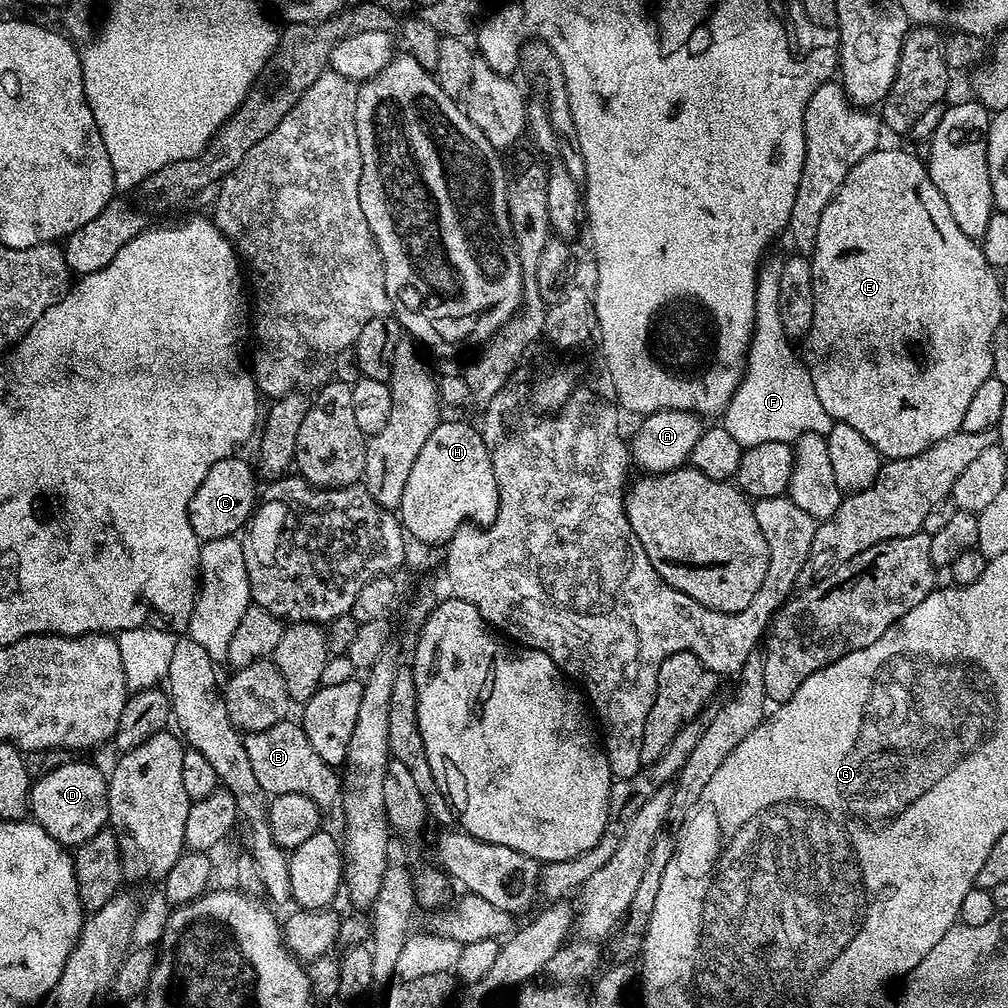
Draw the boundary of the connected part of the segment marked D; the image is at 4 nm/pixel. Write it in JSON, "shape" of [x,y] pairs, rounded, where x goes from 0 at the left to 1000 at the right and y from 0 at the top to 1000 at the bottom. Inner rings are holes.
{"shape":[[[75,752],[72,758],[61,756],[56,763],[37,769],[29,788],[30,810],[35,816],[50,827],[50,831],[64,839],[78,839],[93,831],[93,827],[104,824],[107,813],[107,770],[99,767],[91,758],[82,758]]]}

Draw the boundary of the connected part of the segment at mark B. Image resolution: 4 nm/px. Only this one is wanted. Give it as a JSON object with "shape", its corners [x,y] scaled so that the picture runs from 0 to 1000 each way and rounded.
{"shape":[[[290,714],[278,715],[262,725],[245,727],[242,732],[244,746],[251,760],[252,772],[263,788],[279,790],[281,786],[300,786],[315,800],[325,798],[339,786],[339,774],[334,763],[319,756],[313,747],[301,721]]]}

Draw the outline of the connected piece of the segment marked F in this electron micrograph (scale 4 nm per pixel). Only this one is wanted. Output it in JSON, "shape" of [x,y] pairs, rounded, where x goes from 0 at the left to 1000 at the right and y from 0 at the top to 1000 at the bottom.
{"shape":[[[765,254],[750,269],[750,314],[746,323],[746,338],[742,340],[738,373],[716,410],[716,424],[738,446],[756,438],[785,441],[801,429],[820,434],[827,420],[825,413],[819,411],[812,390],[808,388],[802,364],[798,362],[791,346],[790,349],[786,346],[787,338],[776,327],[772,283],[776,277],[778,258]]]}

